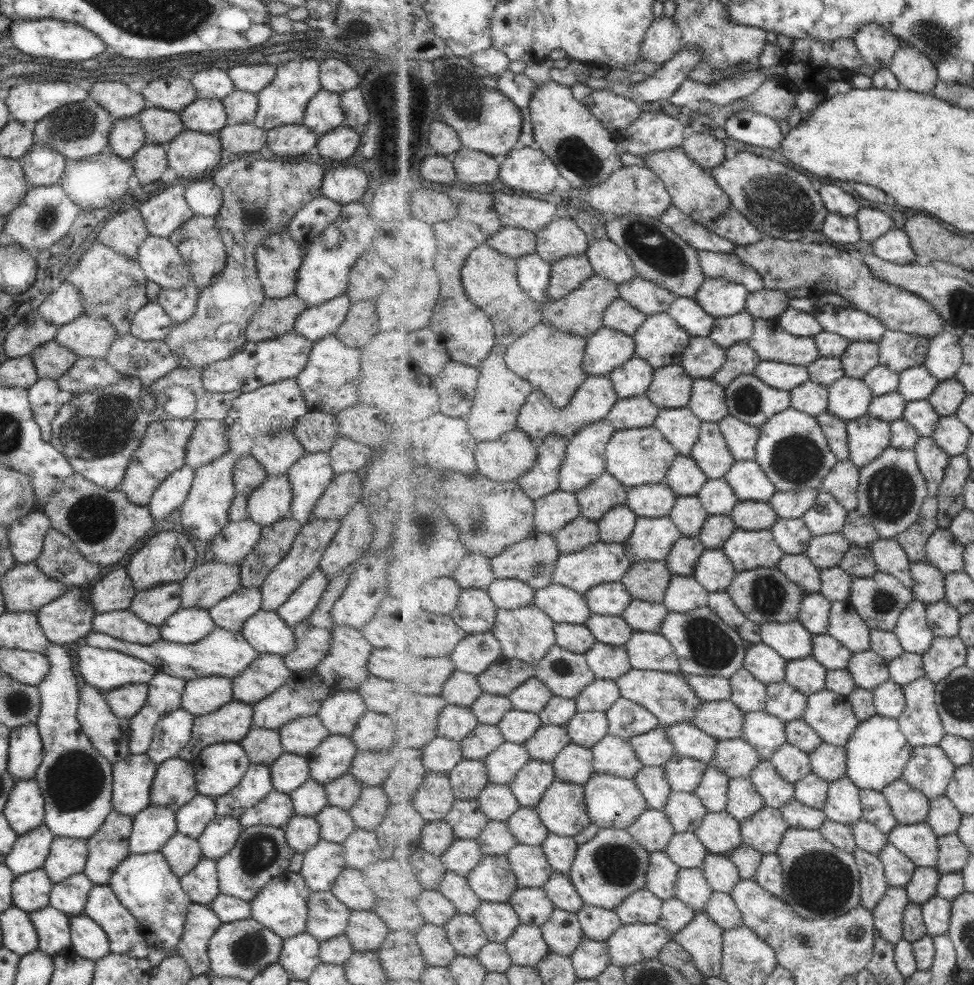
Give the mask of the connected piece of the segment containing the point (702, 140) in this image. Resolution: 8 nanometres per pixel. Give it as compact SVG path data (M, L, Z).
M695 132L687 135L682 147L693 160L709 170L720 166L725 160L725 144L721 139L707 133Z

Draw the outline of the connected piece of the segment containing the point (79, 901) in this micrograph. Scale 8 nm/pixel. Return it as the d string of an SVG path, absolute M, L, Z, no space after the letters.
M82 872L61 882L52 883L48 905L67 916L82 914L92 885Z

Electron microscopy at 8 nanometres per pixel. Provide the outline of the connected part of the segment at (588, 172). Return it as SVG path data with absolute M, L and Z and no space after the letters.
M551 79L538 86L530 108L535 133L532 147L549 152L560 173L572 187L589 188L607 182L613 172L624 167L620 157L622 149L619 146L619 139L613 136L589 108L577 101L571 85Z

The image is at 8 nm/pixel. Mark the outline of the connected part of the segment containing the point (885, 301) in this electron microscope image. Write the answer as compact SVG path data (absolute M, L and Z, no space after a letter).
M764 237L763 240L751 245L737 245L733 251L739 256L745 264L752 266L761 274L763 278L764 289L779 289L785 292L790 299L807 296L823 296L829 293L844 296L848 301L854 304L856 309L871 313L876 316L888 330L907 332L928 337L930 340L935 338L940 332L945 330L943 326L944 318L936 311L934 306L924 298L921 298L914 292L909 292L900 286L889 284L880 278L877 278L873 271L866 264L864 259L853 259L846 254L841 254L835 246L829 246L827 243L818 243L815 240L810 243L777 239L774 237Z

